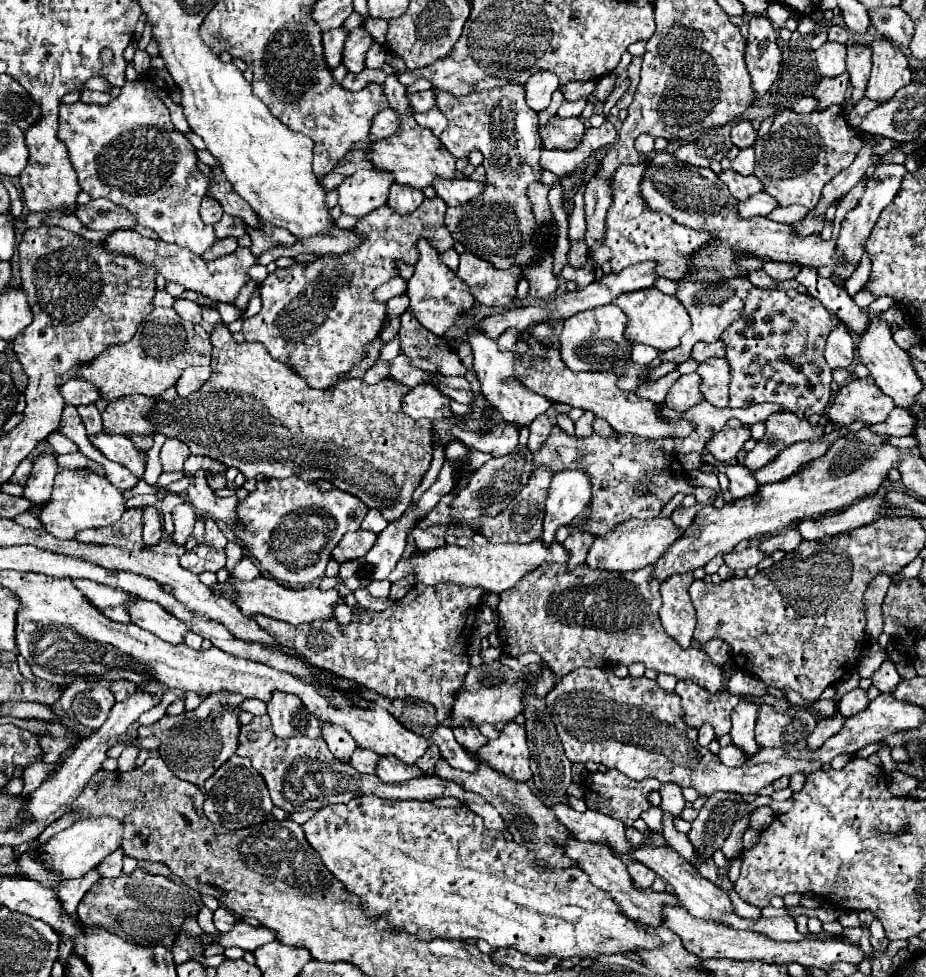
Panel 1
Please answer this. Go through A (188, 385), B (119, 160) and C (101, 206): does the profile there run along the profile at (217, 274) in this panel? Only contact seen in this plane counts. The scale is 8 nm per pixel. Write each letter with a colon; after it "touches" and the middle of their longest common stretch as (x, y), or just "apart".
A: apart
B: touches (180, 246)
C: touches (123, 229)

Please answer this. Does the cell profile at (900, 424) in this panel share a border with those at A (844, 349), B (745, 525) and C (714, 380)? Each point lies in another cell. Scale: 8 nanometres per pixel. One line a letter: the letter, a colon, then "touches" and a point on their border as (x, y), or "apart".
A: apart
B: touches (876, 434)
C: apart

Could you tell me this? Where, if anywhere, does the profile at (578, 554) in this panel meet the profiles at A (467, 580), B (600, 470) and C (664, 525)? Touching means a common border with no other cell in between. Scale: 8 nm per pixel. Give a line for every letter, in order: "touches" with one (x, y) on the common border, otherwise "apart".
A: touches (567, 552)
B: touches (584, 530)
C: touches (589, 549)

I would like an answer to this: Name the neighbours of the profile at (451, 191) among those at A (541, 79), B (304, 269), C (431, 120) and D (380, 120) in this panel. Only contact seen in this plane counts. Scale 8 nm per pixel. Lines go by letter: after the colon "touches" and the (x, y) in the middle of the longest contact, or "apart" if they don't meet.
A: apart
B: touches (442, 199)
C: apart
D: apart

